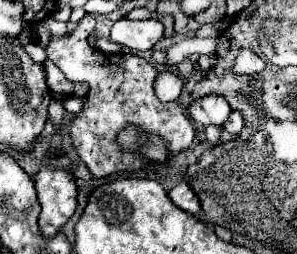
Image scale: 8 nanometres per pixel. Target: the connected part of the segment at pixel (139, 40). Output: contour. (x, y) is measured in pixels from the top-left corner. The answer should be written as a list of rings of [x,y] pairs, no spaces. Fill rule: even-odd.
[[[122,17],[112,25],[110,41],[128,47],[132,53],[150,51],[164,37],[164,25],[158,19],[132,21]]]

